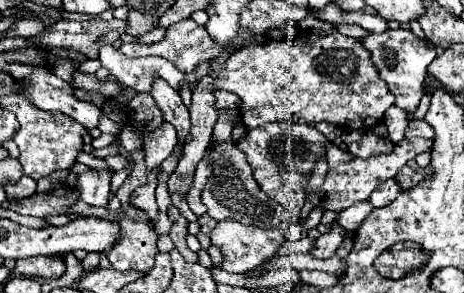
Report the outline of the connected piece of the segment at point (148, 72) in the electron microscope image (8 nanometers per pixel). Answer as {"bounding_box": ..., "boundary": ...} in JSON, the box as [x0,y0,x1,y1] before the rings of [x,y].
{"bounding_box":[99,45,211,91],"boundary":[[[105,45],[99,51],[101,67],[107,67],[111,75],[115,75],[123,85],[133,87],[135,91],[147,91],[151,89],[151,81],[155,77],[163,77],[171,87],[179,89],[181,83],[191,83],[193,87],[199,83],[203,75],[209,75],[211,65],[209,61],[201,63],[193,73],[185,75],[181,73],[171,61],[165,61],[163,57],[127,57],[117,51],[115,45]]]}

